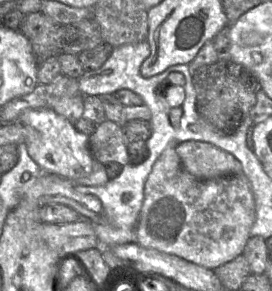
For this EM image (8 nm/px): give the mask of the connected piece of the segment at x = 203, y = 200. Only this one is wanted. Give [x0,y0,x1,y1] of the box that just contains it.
[135,144,256,268]

